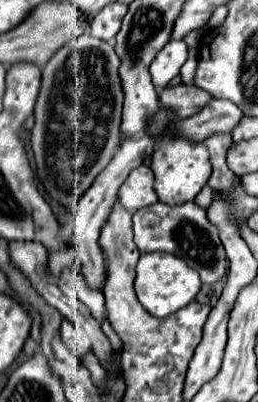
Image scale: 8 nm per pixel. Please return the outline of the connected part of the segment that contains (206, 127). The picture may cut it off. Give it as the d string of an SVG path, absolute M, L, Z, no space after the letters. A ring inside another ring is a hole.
M214 99L208 109L202 109L188 119L174 121L172 131L194 141L204 141L216 133L232 133L232 129L242 121L242 117L242 109L232 101Z

